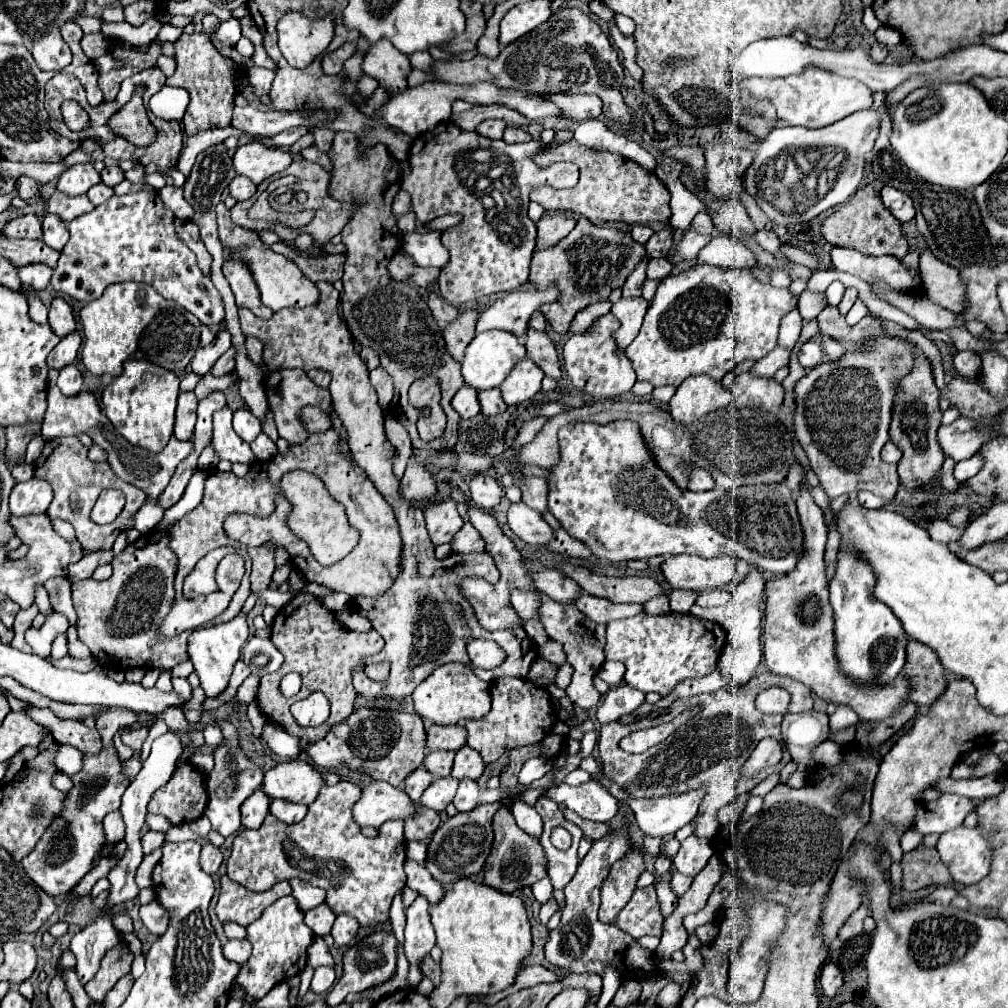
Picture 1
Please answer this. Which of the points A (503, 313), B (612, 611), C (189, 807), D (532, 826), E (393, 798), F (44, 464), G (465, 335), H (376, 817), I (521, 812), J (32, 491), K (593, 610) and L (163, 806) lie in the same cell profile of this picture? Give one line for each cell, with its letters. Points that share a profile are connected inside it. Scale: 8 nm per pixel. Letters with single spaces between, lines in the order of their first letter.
A
B K
C L
D I
E H
F
G
J

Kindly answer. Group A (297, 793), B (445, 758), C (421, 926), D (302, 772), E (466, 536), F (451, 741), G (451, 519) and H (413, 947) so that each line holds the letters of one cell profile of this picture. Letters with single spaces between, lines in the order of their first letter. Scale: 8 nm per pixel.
A D
B
C H
E
F
G

